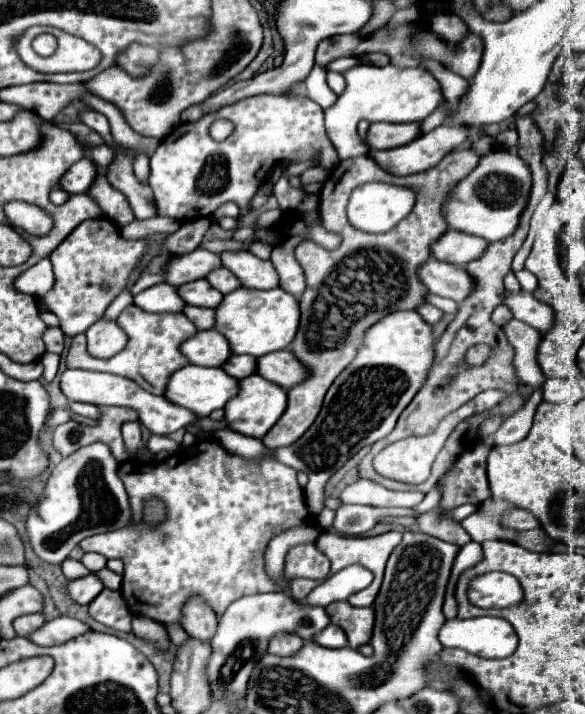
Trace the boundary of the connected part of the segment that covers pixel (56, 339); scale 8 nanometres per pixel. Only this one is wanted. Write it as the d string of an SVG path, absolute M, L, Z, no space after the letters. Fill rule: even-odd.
M48 328L46 334L44 334L44 344L46 344L48 352L62 354L62 350L64 350L64 334L62 334L62 330Z

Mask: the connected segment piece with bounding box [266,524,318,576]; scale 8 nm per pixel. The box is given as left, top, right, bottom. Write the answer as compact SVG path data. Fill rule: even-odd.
M300 526L300 528L292 528L276 538L270 540L268 548L266 548L266 570L272 576L278 576L282 566L284 566L284 554L286 550L290 550L292 546L296 546L298 542L308 542L308 540L316 540L318 538L318 528L316 526Z

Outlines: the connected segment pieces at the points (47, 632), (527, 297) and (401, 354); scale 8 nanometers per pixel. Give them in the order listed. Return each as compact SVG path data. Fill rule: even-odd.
M58 616L54 620L44 622L44 626L40 626L40 630L34 630L28 636L28 640L38 644L38 646L56 646L56 644L62 644L70 638L76 638L76 636L84 634L86 630L90 630L90 628L76 618Z
M504 292L504 306L508 306L514 318L524 320L538 332L546 332L552 326L552 308L536 300L530 292Z
M404 310L388 314L366 332L358 356L334 380L324 398L324 406L316 422L298 442L286 448L268 450L262 440L242 436L240 432L234 432L230 428L214 430L214 438L220 440L220 444L228 452L238 454L242 458L256 460L266 454L274 454L286 466L306 472L310 478L304 488L304 492L308 492L306 504L312 516L318 516L318 512L324 508L324 486L328 478L338 468L342 468L346 460L350 460L360 448L378 442L394 430L398 416L426 382L428 370L434 364L434 356L436 352L432 326L424 322L418 312Z

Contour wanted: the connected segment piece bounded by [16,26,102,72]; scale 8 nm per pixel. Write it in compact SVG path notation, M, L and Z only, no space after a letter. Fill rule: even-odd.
M28 28L16 42L16 52L22 56L22 60L34 68L34 70L50 70L50 72L84 72L84 70L92 70L102 54L100 50L96 50L92 44L86 44L84 40L66 34L58 28ZM42 34L54 34L58 40L58 50L50 56L50 58L42 58L32 50L32 40Z

